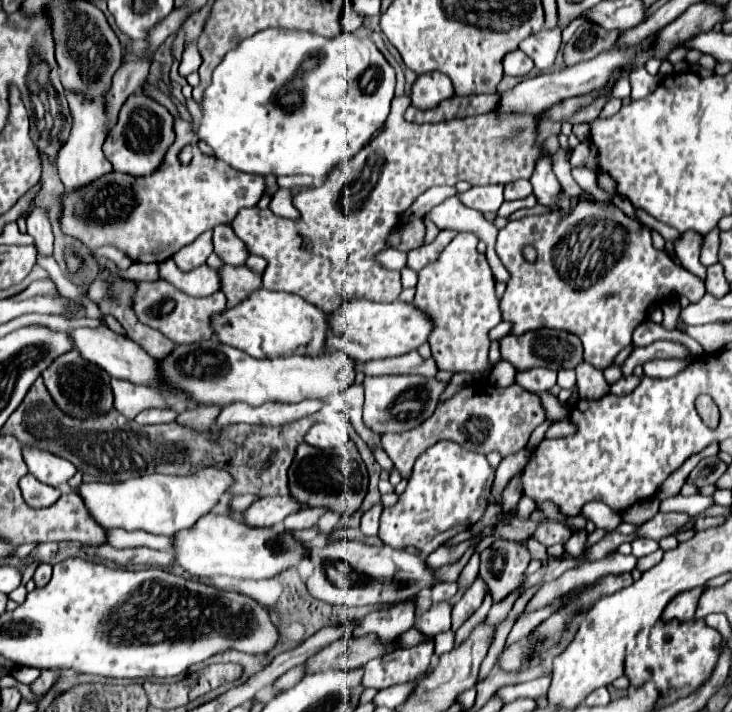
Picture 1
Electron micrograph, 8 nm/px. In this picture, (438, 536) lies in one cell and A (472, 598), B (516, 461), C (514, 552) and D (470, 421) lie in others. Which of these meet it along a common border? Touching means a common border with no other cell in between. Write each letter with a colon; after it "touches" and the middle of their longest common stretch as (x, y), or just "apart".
A: apart
B: touches (493, 485)
C: apart
D: touches (440, 440)

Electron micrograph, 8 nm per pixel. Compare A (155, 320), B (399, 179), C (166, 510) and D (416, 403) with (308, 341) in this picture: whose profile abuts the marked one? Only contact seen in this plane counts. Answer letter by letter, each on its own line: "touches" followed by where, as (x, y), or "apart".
A: touches (210, 322)
B: touches (295, 294)
C: apart
D: apart

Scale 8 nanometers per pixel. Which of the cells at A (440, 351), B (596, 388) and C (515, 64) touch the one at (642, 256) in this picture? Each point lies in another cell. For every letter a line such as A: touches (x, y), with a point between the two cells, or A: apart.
A: touches (500, 310)
B: touches (593, 365)
C: apart

